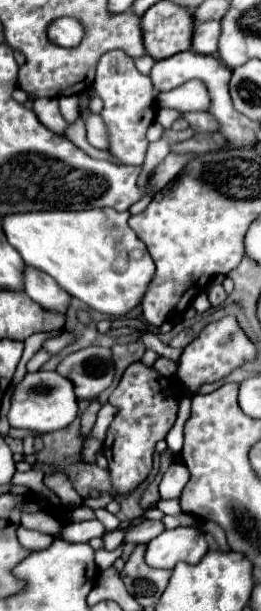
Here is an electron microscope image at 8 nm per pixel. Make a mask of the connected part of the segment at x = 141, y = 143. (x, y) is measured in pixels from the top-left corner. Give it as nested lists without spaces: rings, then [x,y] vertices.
[[[116,51],[116,53],[104,53],[102,59],[98,61],[95,79],[92,88],[104,101],[104,107],[100,111],[100,117],[106,125],[106,131],[108,131],[108,153],[124,163],[124,165],[142,165],[144,163],[144,157],[146,157],[146,147],[148,147],[148,139],[146,139],[146,131],[148,127],[152,125],[154,121],[154,87],[152,87],[152,81],[148,75],[142,75],[136,67],[134,67],[134,61],[124,53],[124,51]]]

